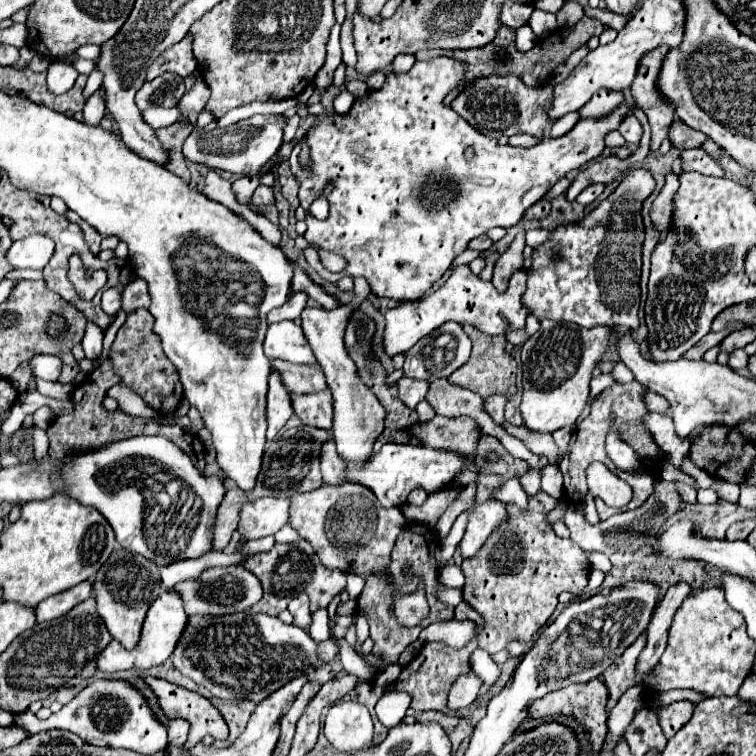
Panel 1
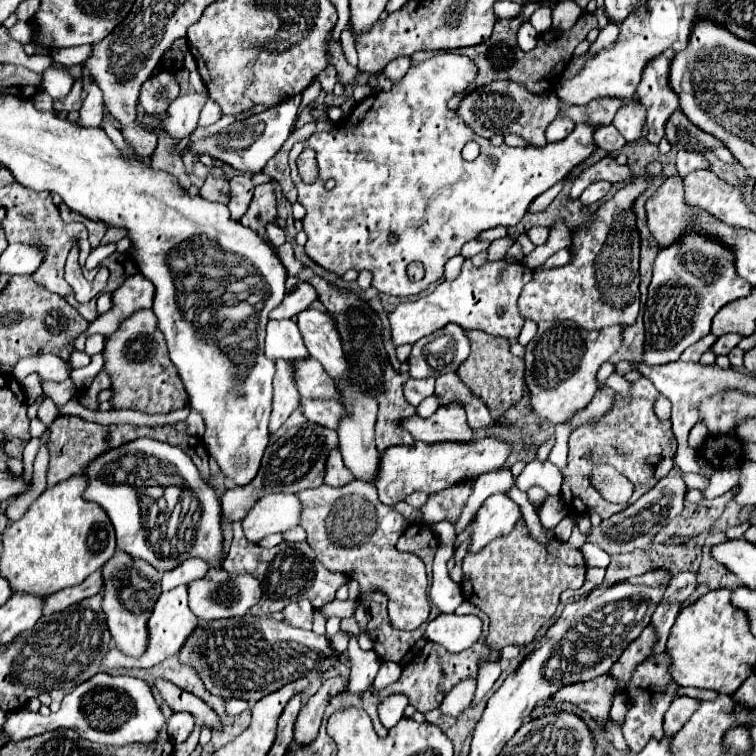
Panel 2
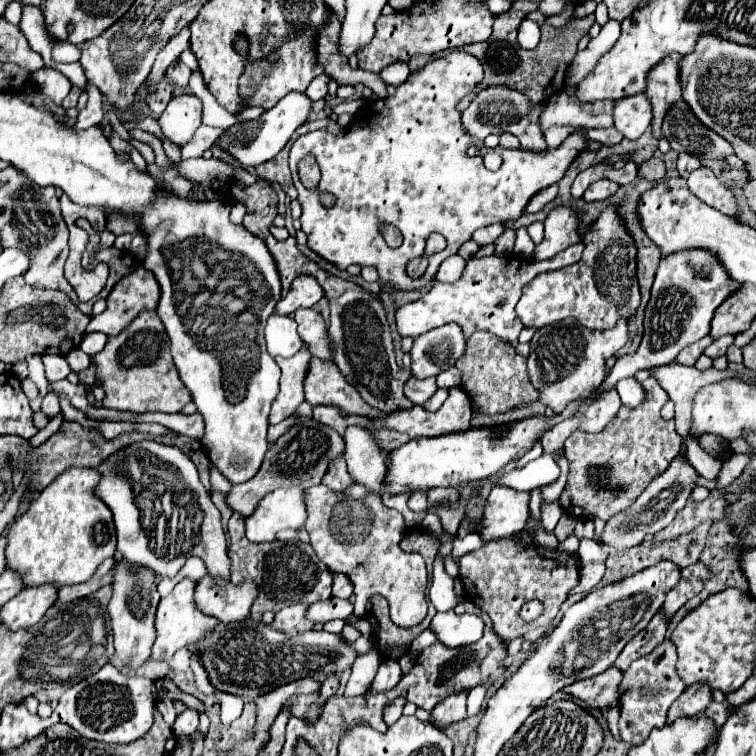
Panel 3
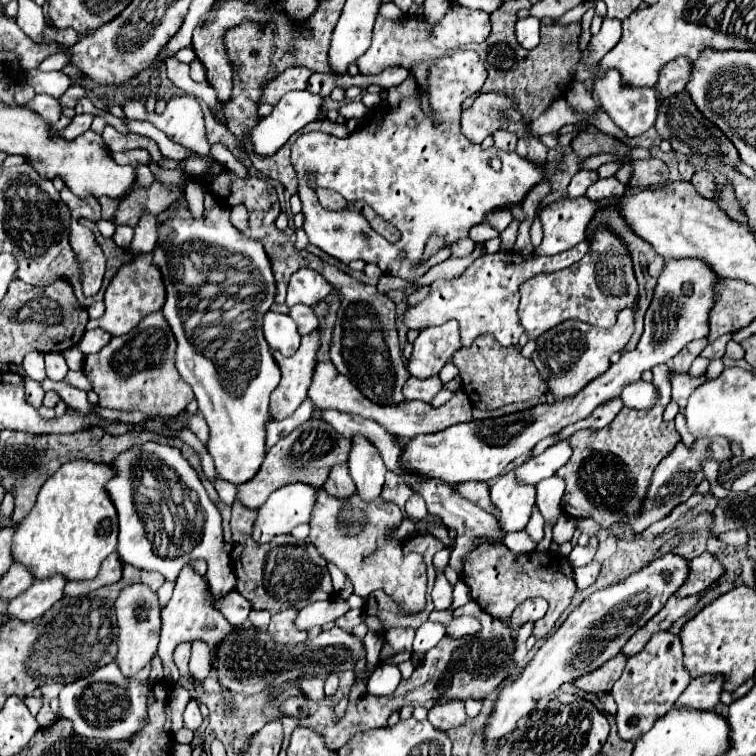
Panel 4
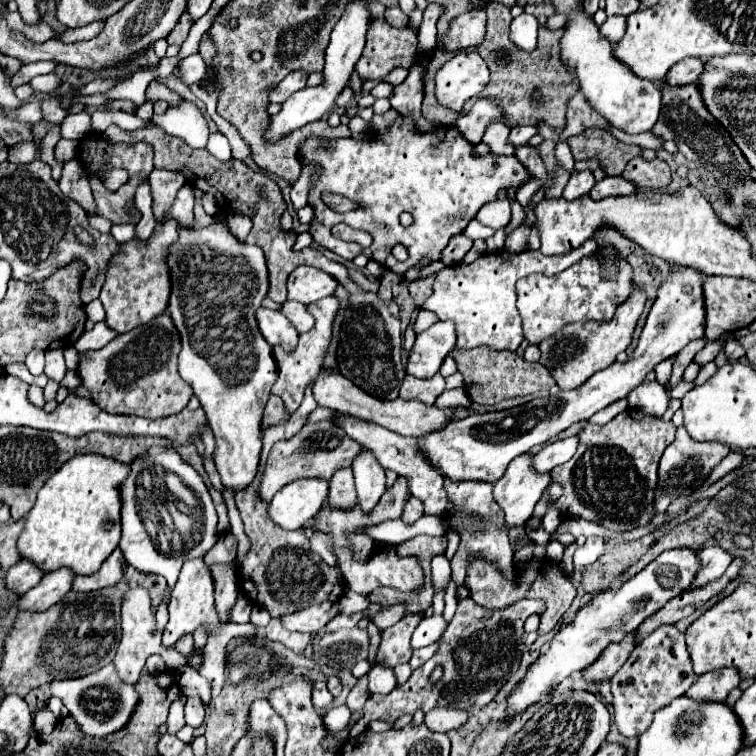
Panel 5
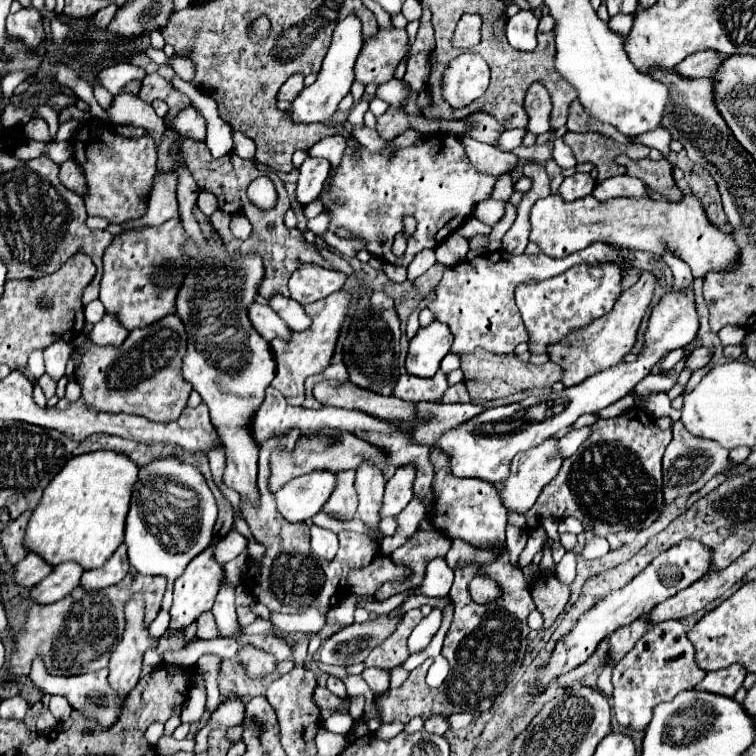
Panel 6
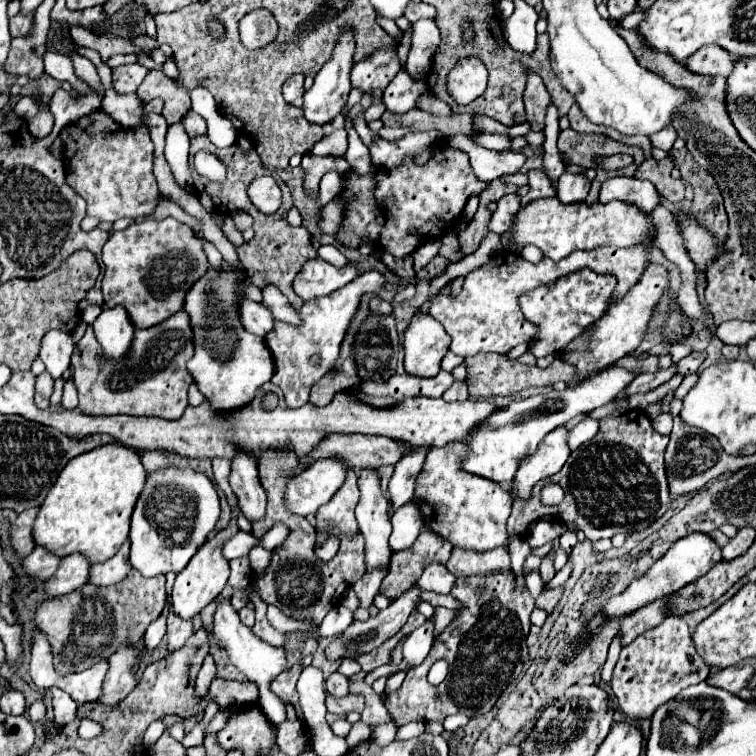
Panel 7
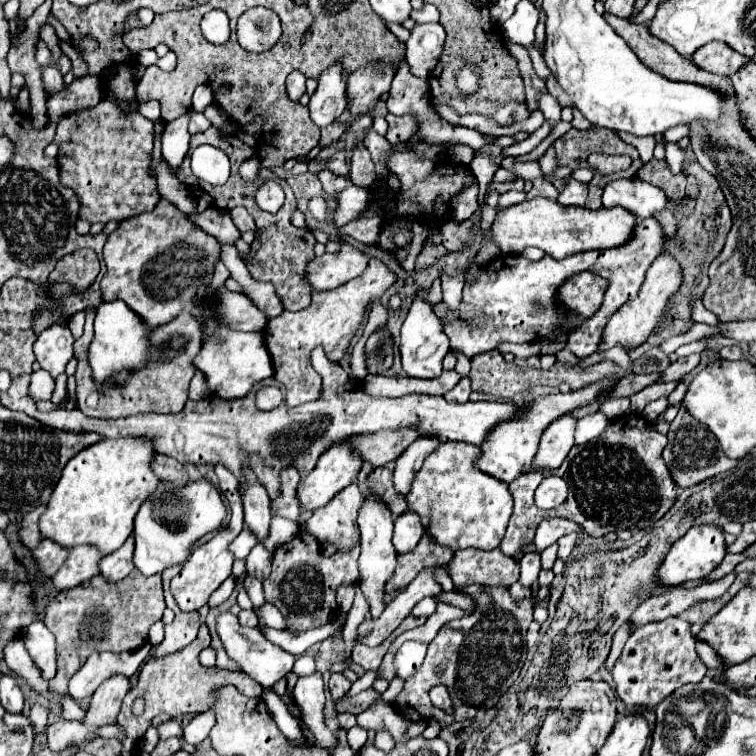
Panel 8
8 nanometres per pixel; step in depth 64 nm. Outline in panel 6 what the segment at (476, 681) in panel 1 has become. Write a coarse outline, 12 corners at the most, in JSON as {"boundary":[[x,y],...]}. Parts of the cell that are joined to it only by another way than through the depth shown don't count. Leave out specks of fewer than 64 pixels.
{"boundary":[[444,716],[426,720],[424,730],[430,734],[444,734],[448,722]]}

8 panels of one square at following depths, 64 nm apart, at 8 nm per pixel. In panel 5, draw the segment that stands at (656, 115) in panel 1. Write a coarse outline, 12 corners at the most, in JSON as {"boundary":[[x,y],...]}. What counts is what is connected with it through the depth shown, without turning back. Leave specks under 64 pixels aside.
{"boundary":[[684,58],[668,70],[670,84],[702,76],[704,60]]}

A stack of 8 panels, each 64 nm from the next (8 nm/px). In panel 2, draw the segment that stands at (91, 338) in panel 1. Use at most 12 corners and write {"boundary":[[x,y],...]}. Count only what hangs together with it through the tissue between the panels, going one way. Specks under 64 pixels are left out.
{"boundary":[[88,336],[84,352],[88,356],[100,354],[104,336]]}

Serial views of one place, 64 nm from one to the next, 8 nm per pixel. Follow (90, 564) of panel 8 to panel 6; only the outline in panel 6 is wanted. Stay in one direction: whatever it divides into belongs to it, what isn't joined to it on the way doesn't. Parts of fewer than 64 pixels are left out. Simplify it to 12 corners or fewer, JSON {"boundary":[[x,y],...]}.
{"boundary":[[76,562],[54,568],[32,588],[36,604],[52,604],[80,586]]}

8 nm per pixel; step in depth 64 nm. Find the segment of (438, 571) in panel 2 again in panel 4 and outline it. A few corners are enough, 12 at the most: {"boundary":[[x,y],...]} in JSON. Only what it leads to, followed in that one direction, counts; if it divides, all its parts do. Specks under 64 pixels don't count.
{"boundary":[[444,576],[436,578],[432,602],[436,610],[452,604],[452,586]]}

